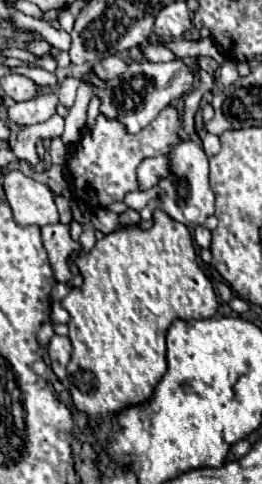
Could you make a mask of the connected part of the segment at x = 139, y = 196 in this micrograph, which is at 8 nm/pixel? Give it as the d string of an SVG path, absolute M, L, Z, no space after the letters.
M158 185L147 191L135 191L129 192L125 195L124 203L137 211L146 207L151 199L155 199L159 196L161 190Z

